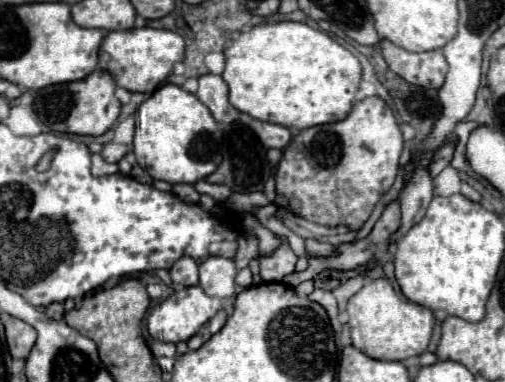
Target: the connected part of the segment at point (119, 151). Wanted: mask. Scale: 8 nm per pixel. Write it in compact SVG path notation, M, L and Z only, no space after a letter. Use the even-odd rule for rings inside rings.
M109 142L109 144L103 144L101 156L103 156L103 160L107 160L107 162L119 162L127 152L129 152L129 146L121 146L121 144Z

